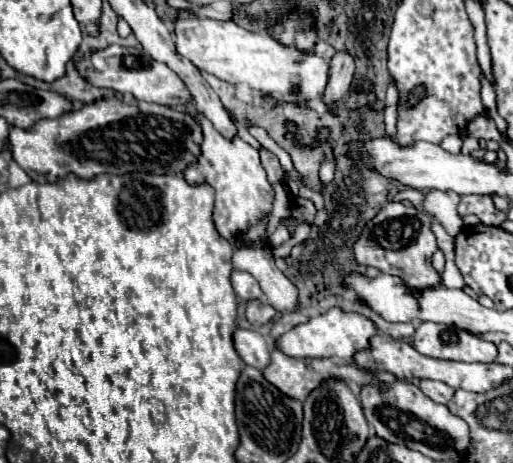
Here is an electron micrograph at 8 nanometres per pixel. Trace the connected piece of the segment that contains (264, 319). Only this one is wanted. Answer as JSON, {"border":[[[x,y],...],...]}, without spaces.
{"border":[[[253,300],[253,302],[247,304],[245,316],[247,316],[247,320],[253,326],[263,326],[263,324],[267,324],[275,316],[275,308],[271,308],[269,304],[261,304],[261,302]]]}

